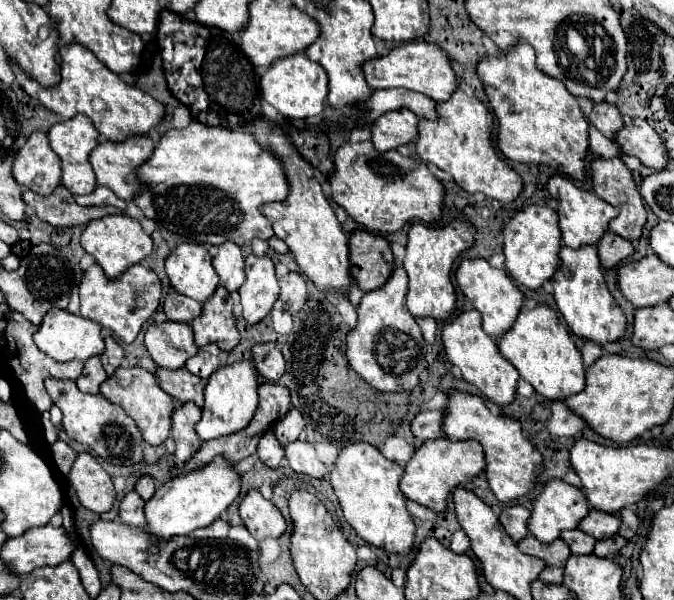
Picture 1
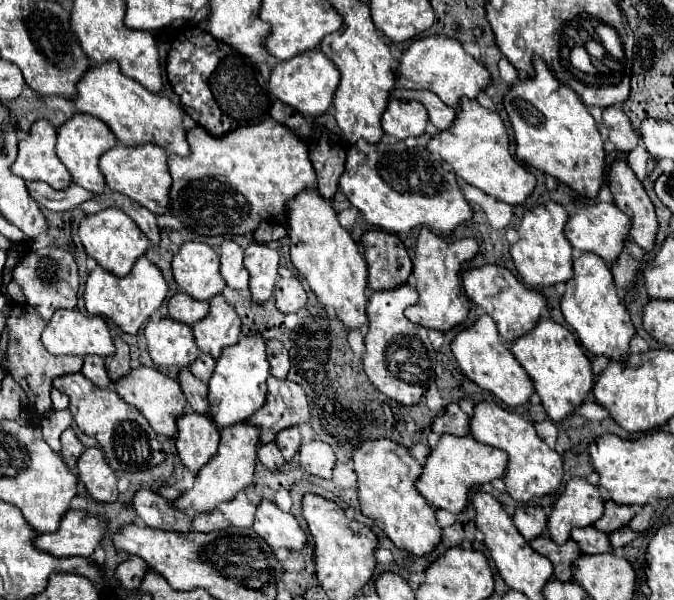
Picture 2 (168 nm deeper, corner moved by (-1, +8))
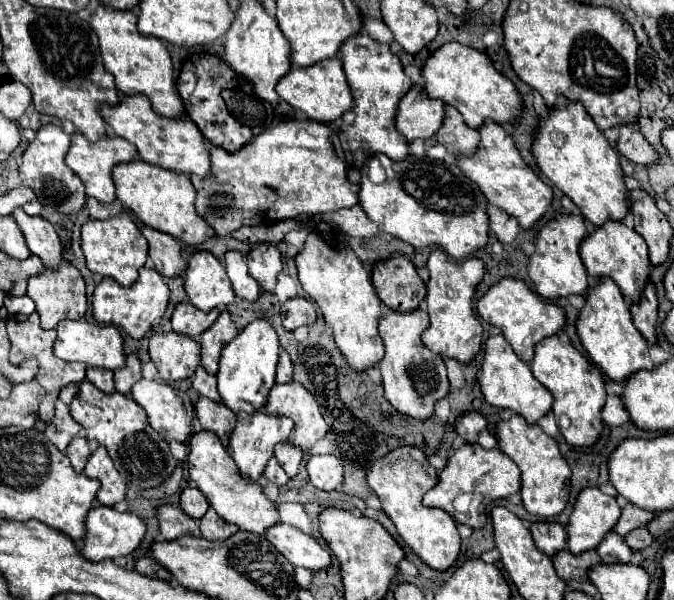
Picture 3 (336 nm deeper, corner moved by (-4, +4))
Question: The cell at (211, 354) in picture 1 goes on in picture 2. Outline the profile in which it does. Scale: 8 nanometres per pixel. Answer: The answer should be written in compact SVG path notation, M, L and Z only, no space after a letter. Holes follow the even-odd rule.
M199 353L197 361L193 361L193 365L189 365L191 373L193 373L197 379L205 381L205 383L209 381L209 377L211 377L211 373L213 373L213 367L215 367L215 359L209 357L207 353Z

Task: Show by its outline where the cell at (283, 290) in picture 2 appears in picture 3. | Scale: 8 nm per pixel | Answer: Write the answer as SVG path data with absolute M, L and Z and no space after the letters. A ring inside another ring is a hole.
M302 297L290 299L286 309L288 309L288 313L282 313L282 323L284 323L286 331L294 331L302 325L312 325L316 321L314 305Z

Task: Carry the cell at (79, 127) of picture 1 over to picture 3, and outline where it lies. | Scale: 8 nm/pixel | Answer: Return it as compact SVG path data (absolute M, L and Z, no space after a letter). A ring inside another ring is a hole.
M74 133L70 151L66 155L66 165L82 179L88 197L98 199L100 203L112 203L116 199L114 183L112 183L112 167L120 165L120 163L136 161L136 159L138 159L138 149L122 137L104 137L96 143L92 143L82 133Z

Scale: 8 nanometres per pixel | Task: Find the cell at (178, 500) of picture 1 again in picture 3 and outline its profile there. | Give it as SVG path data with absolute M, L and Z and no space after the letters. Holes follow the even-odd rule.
M256 411L252 415L248 413L238 413L238 423L230 435L230 443L228 443L228 453L234 459L236 467L240 473L244 473L244 477L250 477L252 481L258 481L260 475L264 473L266 463L272 457L272 451L276 447L276 443L286 443L288 435L292 433L294 425L292 419L282 417L282 415L268 415L262 411Z

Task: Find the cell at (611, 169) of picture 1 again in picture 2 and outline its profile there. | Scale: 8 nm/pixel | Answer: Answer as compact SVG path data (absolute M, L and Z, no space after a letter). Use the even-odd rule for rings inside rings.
M617 159L611 163L607 185L613 193L615 205L631 219L631 239L645 251L653 249L657 233L657 217L651 199L647 197L641 181L631 171L627 161Z

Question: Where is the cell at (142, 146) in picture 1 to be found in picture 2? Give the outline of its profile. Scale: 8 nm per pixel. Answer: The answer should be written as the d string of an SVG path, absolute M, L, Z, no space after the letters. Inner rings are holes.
M145 143L139 147L115 145L113 149L109 149L101 155L99 169L101 169L109 189L127 195L129 199L147 207L155 215L161 215L167 211L171 175L167 169L167 151L163 147L159 147L155 143Z

